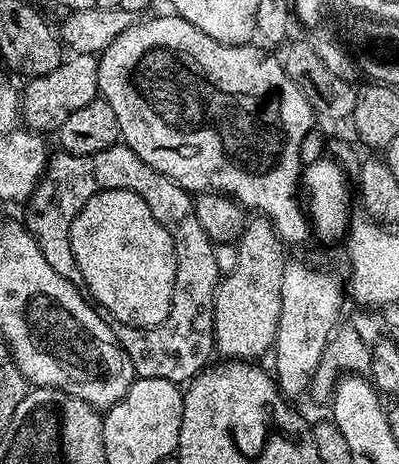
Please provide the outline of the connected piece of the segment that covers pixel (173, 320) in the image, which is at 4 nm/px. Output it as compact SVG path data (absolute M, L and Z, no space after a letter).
M124 142L113 144L108 150L88 155L68 155L63 152L56 153L47 161L47 168L43 176L34 188L33 194L26 202L26 217L24 223L33 234L37 246L48 266L73 284L79 283L79 275L76 258L73 257L70 244L71 223L75 220L81 208L92 196L108 189L126 189L140 195L148 204L149 210L155 215L168 234L175 242L176 252L176 276L175 288L172 290L171 308L167 317L152 328L133 328L131 325L115 323L113 325L114 336L122 344L123 350L134 367L135 377L138 378L164 378L171 380L173 384L185 385L194 379L203 368L211 363L211 356L215 353L214 347L214 295L218 289L220 273L217 268L216 254L214 253L215 242L211 240L200 224L200 219L195 212L195 201L191 193L180 187L172 178L160 174L140 154L136 154Z

